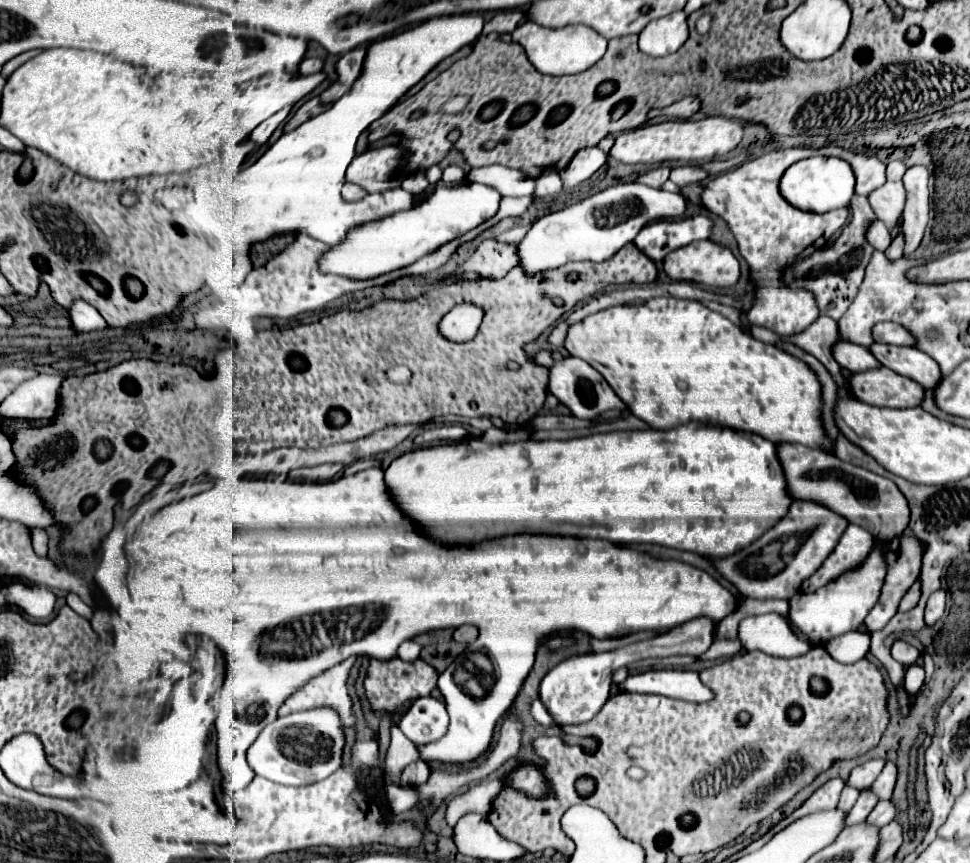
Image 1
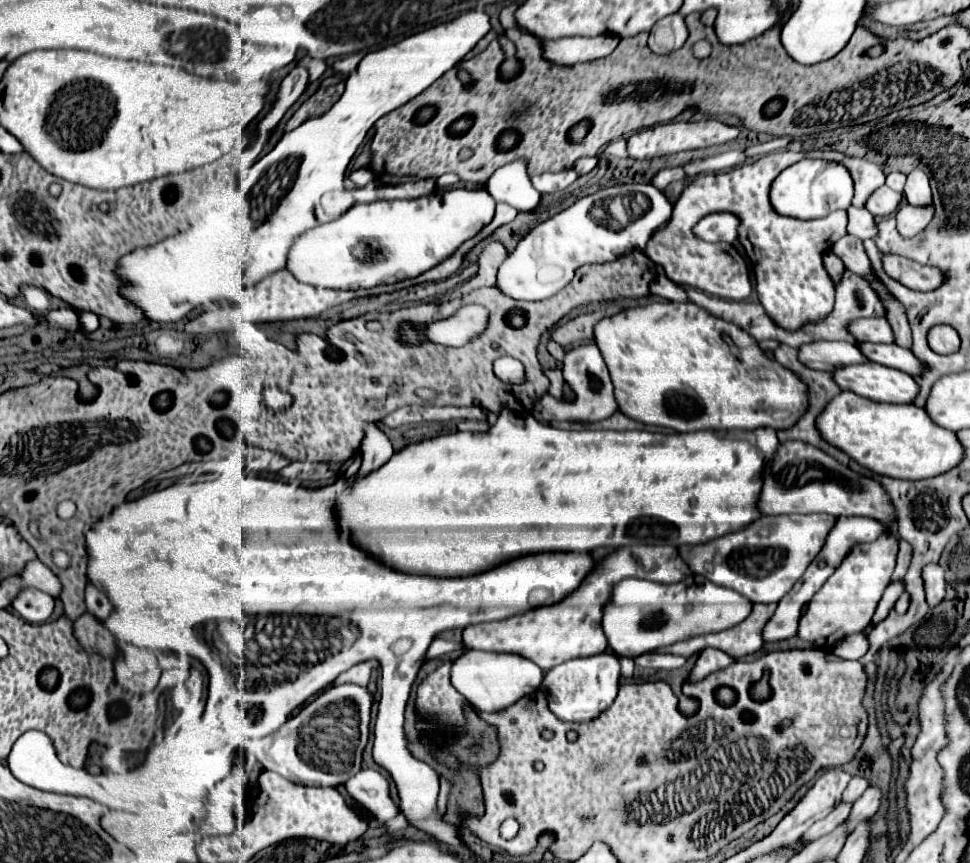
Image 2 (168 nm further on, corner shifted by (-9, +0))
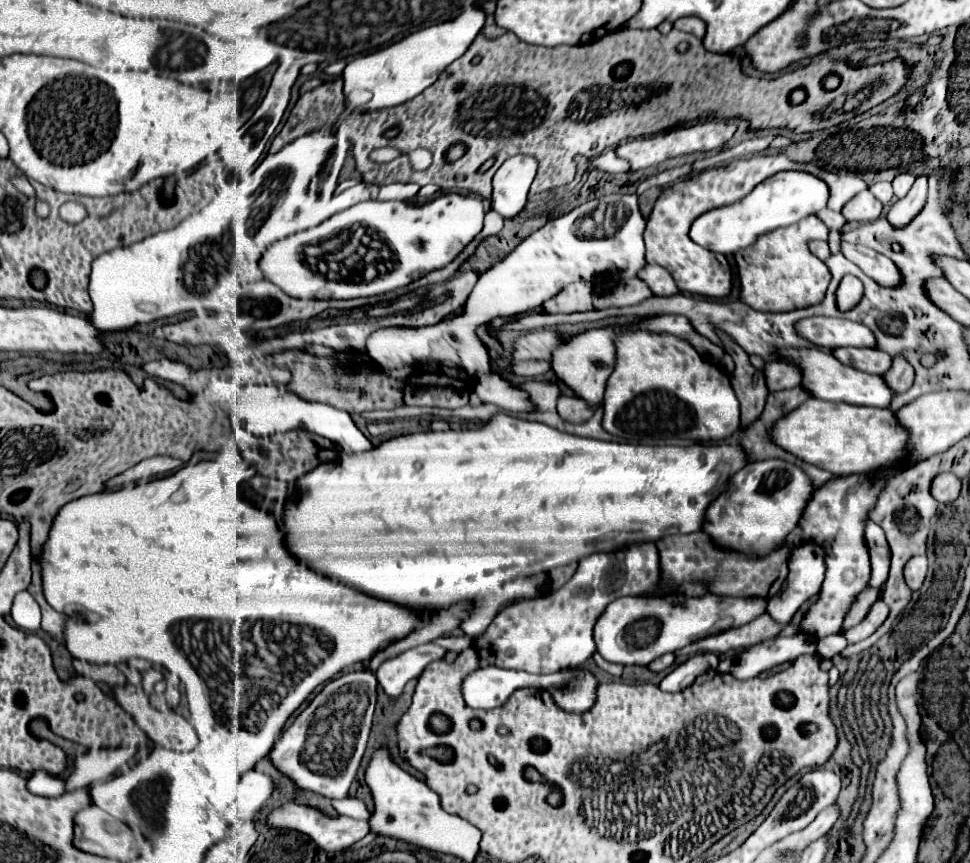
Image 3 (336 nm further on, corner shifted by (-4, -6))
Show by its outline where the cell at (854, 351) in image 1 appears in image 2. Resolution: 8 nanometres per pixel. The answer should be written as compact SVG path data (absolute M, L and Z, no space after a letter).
M815 341L799 347L799 361L817 371L835 371L849 363L867 361L857 345L843 341Z

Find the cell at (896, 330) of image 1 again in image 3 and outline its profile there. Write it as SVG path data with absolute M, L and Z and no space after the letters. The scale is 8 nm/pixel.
M808 317L796 329L802 337L822 347L876 347L876 337L868 327L842 317Z

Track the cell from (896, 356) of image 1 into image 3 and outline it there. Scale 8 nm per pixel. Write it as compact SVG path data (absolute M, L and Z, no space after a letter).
M836 347L832 351L836 359L840 359L844 365L850 365L854 369L882 375L892 367L892 357L880 349L858 349L858 347Z

